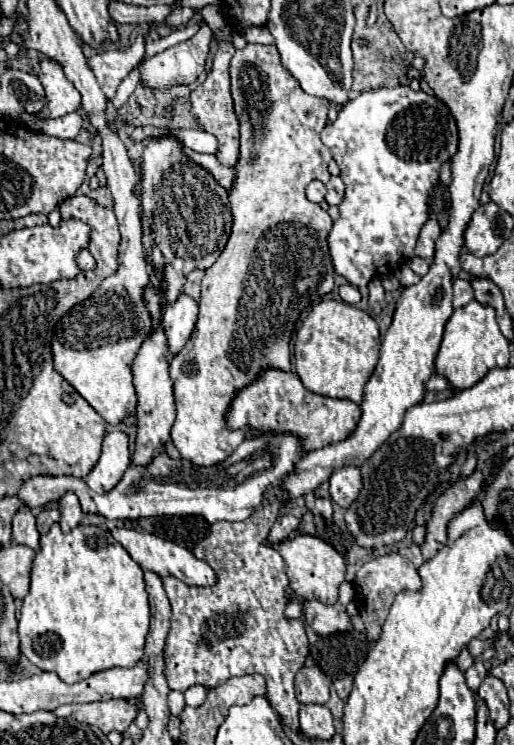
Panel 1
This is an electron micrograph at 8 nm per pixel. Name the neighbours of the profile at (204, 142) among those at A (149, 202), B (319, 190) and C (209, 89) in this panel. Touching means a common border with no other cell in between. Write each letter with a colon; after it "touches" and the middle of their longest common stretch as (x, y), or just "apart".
A: touches (177, 138)
B: apart
C: touches (214, 136)

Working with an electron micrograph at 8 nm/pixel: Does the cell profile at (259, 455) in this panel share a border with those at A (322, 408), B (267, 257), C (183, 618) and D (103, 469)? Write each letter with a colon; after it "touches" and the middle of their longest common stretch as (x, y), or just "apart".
A: touches (281, 434)
B: touches (212, 464)
C: touches (250, 515)
D: touches (111, 488)

